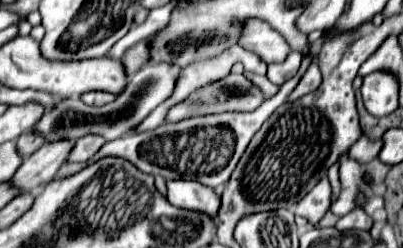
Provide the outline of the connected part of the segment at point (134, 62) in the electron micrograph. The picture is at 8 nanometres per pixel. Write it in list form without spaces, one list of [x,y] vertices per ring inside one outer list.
[[[141,41],[137,45],[133,45],[127,55],[123,57],[123,65],[125,65],[125,71],[131,75],[135,73],[137,69],[141,69],[145,63],[149,61],[149,53],[147,53],[147,41]]]

